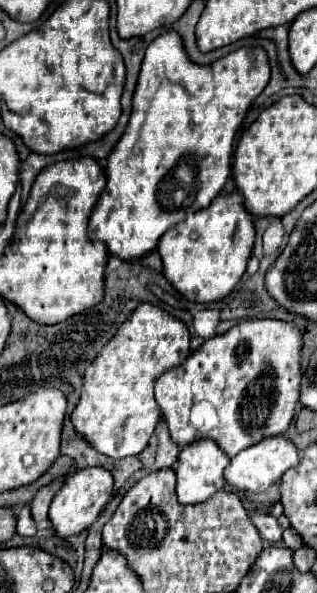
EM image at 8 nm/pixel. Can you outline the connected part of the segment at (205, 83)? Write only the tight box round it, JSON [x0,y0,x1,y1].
[89,32,269,260]

